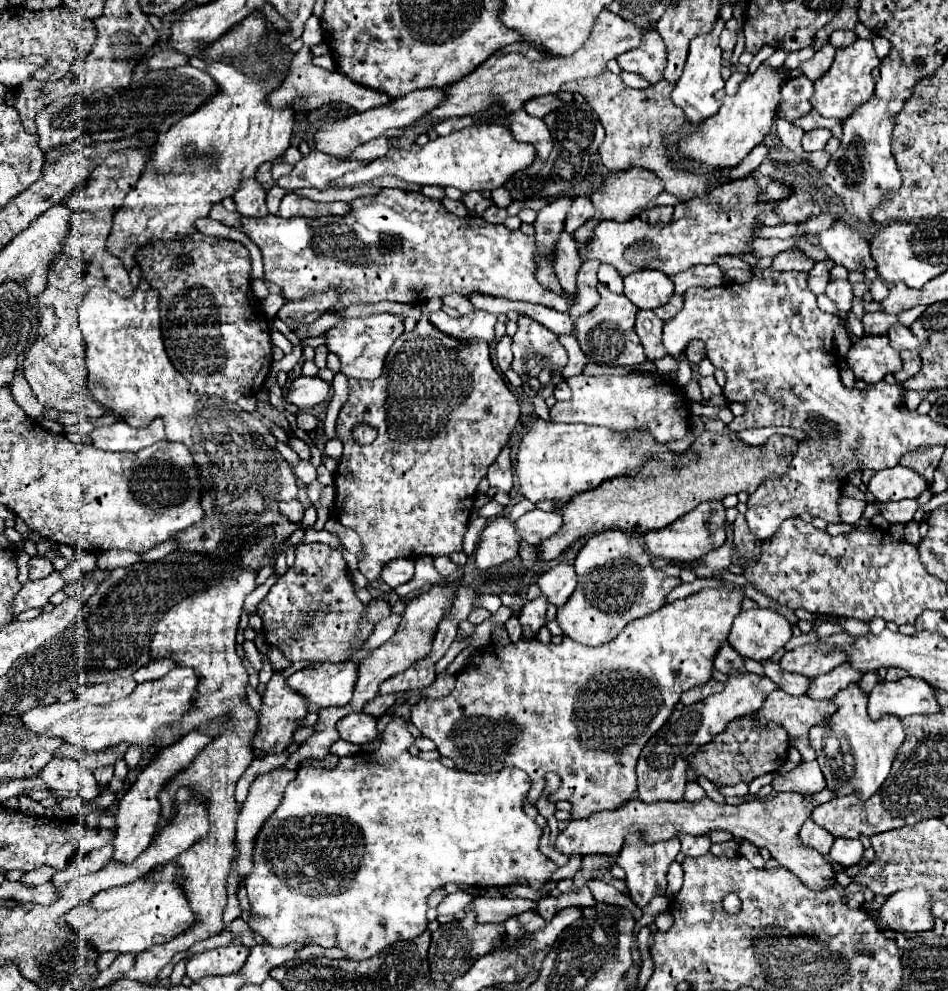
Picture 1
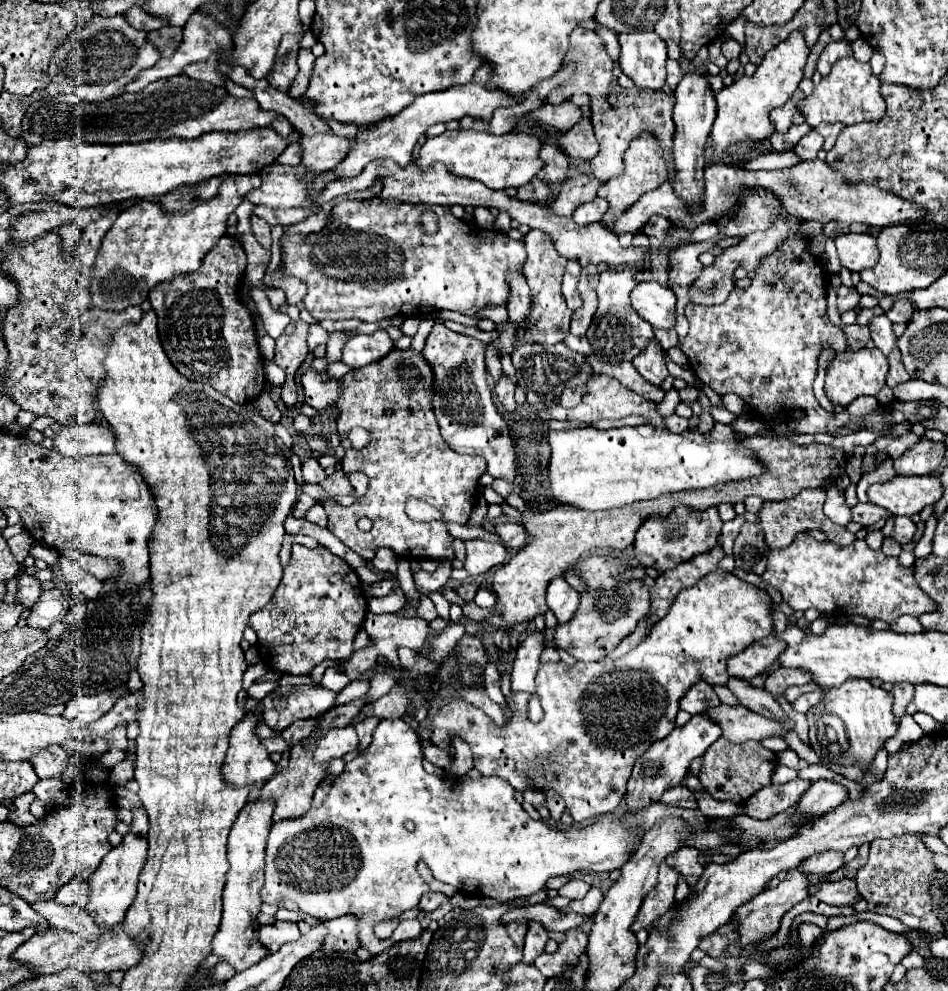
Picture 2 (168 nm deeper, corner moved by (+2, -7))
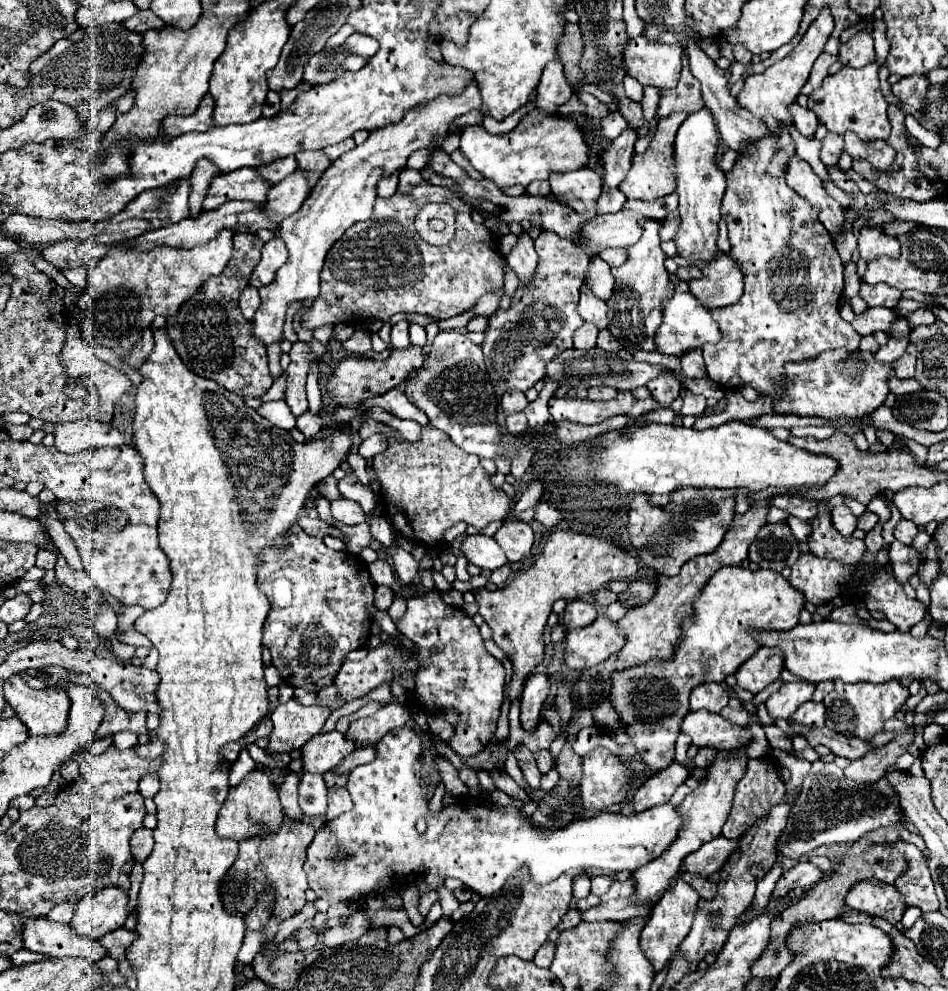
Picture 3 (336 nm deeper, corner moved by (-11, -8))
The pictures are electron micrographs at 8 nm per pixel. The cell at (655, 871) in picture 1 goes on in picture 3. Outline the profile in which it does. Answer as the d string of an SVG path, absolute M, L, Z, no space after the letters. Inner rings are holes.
M679 877L675 887L671 891L667 891L657 901L657 907L653 907L653 915L649 917L649 923L641 931L641 943L639 945L641 945L641 951L645 953L645 957L653 963L655 971L661 971L665 967L665 963L671 957L671 953L675 951L675 947L689 933L689 929L693 925L693 915L697 909L697 899L699 899L697 891Z

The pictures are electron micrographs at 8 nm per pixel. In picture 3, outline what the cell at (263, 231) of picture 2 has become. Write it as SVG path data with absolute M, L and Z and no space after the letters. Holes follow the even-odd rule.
M275 233L275 237L271 241L267 241L261 249L261 261L257 263L257 267L253 269L251 277L249 277L249 285L253 287L263 287L265 283L273 281L275 271L287 261L287 247L285 241L279 233Z

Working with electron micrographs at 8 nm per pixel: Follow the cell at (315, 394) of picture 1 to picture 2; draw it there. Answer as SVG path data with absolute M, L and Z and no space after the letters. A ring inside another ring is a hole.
M308 368L302 374L302 384L304 384L306 404L310 404L312 408L324 410L336 404L336 398L340 394L340 380L330 378L326 370L316 372L314 368Z

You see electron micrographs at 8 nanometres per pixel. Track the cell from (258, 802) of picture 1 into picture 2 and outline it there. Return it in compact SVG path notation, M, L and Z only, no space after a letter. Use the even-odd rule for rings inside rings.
M270 800L248 802L240 810L228 838L230 870L226 874L222 924L212 940L212 952L222 956L236 972L242 972L268 956L268 948L260 942L258 936L254 936L254 932L258 930L256 916L260 914L260 906L262 906L260 890L264 886L264 846L268 840L268 830L272 826L270 816L272 816Z

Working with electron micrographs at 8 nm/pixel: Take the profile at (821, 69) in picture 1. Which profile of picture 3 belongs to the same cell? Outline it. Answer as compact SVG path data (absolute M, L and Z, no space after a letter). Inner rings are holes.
M867 31L853 35L847 43L839 47L839 61L845 67L853 67L853 69L861 69L867 63L873 63L875 61L873 37Z

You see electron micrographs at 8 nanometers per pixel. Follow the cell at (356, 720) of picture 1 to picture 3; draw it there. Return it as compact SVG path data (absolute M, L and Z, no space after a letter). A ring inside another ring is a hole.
M331 731L325 735L315 735L303 749L303 769L309 773L325 773L337 767L351 751L355 749L355 741L347 739L339 731Z

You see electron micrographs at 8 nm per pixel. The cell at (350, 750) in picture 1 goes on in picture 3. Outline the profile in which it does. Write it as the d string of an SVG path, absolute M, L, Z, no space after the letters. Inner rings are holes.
M333 787L329 789L329 807L327 807L327 819L333 819L345 811L351 809L351 797L345 787Z

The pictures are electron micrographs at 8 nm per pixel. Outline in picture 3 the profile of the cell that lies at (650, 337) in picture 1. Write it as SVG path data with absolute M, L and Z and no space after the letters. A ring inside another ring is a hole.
M661 371L657 375L655 381L649 381L647 387L651 389L653 397L659 401L661 407L671 407L671 401L679 395L681 391L681 383L675 379L673 373L669 371Z

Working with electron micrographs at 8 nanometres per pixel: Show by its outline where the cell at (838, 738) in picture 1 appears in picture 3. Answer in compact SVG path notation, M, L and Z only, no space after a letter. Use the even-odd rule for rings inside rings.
M835 681L835 689L825 695L825 725L835 727L845 737L859 737L859 739L873 739L877 733L883 731L887 719L893 719L901 705L907 701L909 691L899 681L897 683L841 683Z

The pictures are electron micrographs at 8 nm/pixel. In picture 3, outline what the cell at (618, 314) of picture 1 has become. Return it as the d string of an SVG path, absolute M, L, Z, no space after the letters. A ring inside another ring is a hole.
M651 221L645 223L645 231L641 239L629 247L629 259L625 265L613 269L613 275L619 281L619 289L607 301L609 305L609 331L619 341L619 345L633 353L633 351L655 351L655 331L661 325L661 301L665 295L673 295L675 285L669 279L669 273L663 265L665 253L659 247L659 231L661 223Z

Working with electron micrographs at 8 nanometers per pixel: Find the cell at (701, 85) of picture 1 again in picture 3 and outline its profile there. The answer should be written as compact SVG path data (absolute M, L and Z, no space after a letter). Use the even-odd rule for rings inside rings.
M703 107L699 113L691 113L677 131L675 137L675 175L677 175L677 195L679 195L679 215L681 227L675 235L677 253L687 257L691 263L697 259L711 261L717 253L717 225L719 207L725 195L725 173L717 167L719 131L715 129L713 113Z

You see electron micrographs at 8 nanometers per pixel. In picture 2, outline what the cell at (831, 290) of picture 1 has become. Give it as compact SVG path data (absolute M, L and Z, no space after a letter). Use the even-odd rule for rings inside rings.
M840 286L838 288L838 310L852 310L856 308L860 302L860 292L856 288L848 288L848 286Z

